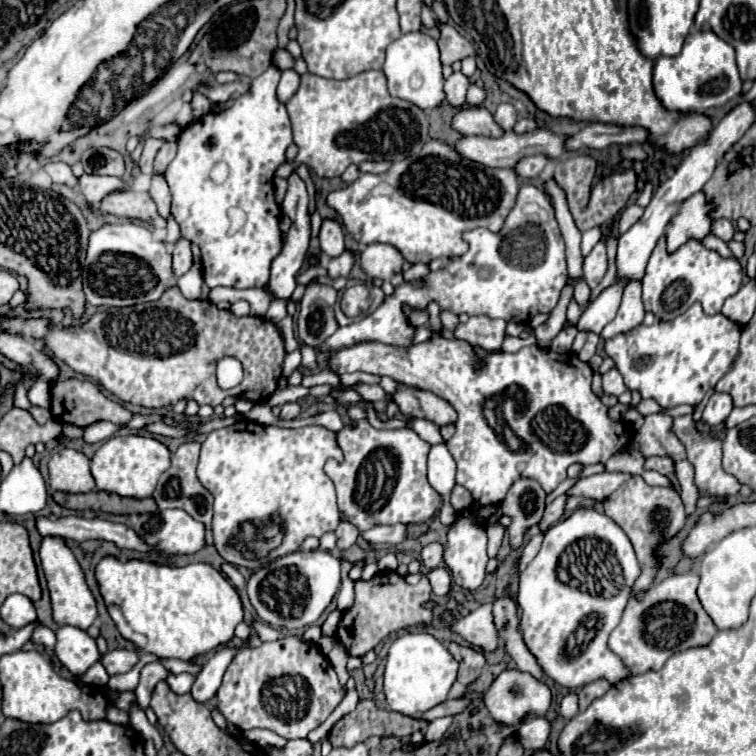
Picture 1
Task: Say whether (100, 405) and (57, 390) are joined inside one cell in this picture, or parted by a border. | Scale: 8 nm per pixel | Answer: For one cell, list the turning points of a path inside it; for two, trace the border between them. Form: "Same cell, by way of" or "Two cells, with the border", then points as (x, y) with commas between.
Same cell, by way of (78, 393)

